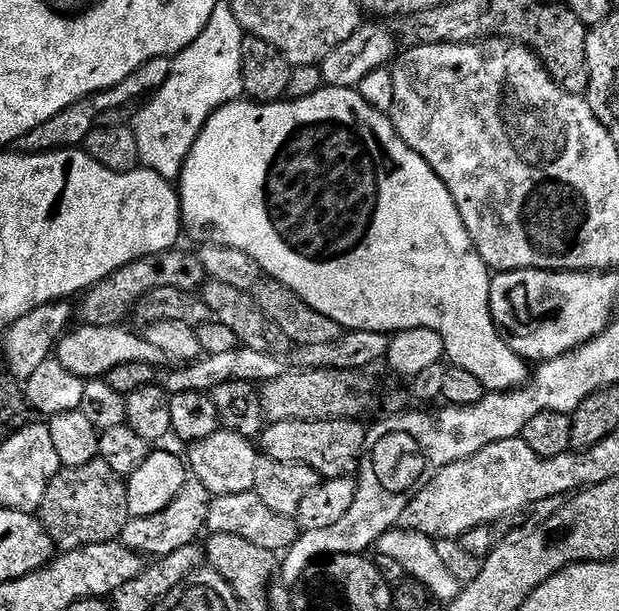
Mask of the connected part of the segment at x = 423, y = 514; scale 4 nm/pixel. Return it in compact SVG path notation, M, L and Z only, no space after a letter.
M521 436L505 439L501 443L489 443L489 447L477 451L477 455L461 459L457 463L449 463L444 469L440 469L428 485L422 486L408 500L399 525L434 539L459 539L462 538L462 533L467 533L478 525L487 525L490 521L499 521L506 513L515 513L526 505L535 505L538 501L549 500L550 497L562 498L565 491L586 489L587 484L579 481L579 473L575 473L575 481L567 481L567 477L571 477L571 465L563 465L563 461L567 461L567 451L551 457L551 469L555 469L555 473L547 473L547 458L538 457L523 442Z

